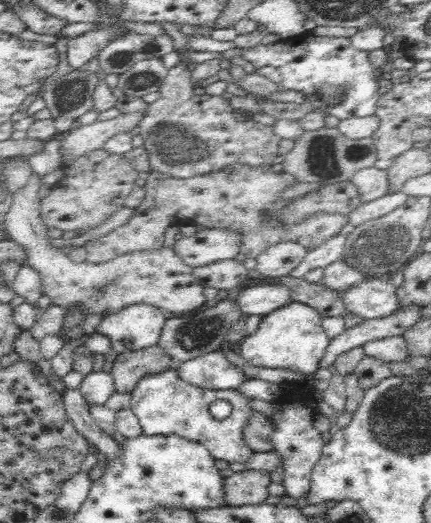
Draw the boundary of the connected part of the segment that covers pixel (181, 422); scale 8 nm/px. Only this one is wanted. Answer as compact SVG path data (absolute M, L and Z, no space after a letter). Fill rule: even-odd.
M176 365L163 372L140 378L130 395L130 409L141 424L143 435L175 434L201 444L215 461L224 460L245 465L255 454L243 437L243 428L251 418L253 410L249 399L237 389L213 390L193 386L177 375ZM218 398L227 400L232 405L230 415L223 420L215 419L209 413L209 404Z

